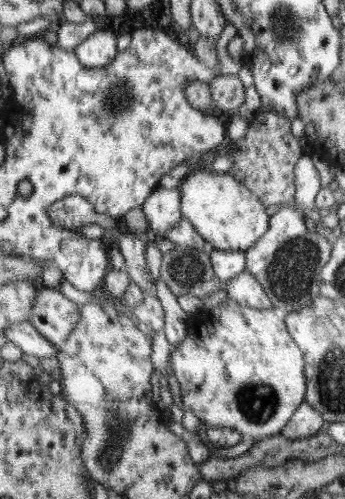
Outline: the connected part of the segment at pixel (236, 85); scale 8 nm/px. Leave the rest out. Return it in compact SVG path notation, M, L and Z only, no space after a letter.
M220 75L210 83L210 90L218 113L236 113L245 103L245 86L238 75Z

